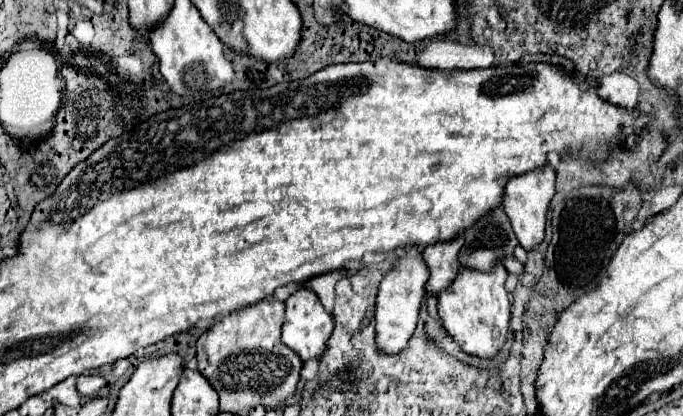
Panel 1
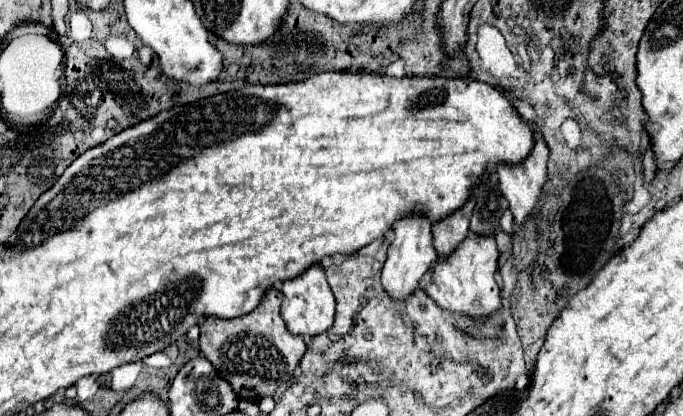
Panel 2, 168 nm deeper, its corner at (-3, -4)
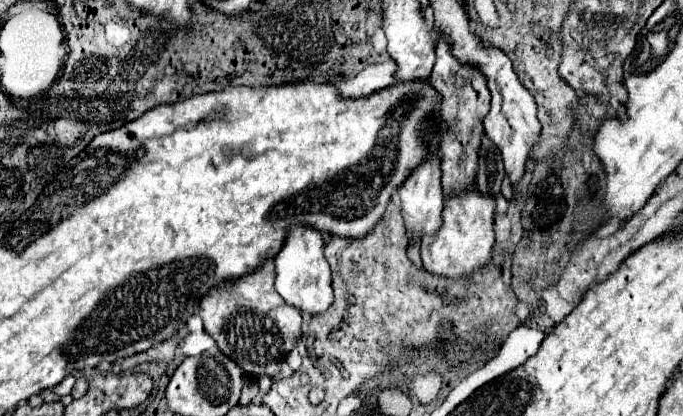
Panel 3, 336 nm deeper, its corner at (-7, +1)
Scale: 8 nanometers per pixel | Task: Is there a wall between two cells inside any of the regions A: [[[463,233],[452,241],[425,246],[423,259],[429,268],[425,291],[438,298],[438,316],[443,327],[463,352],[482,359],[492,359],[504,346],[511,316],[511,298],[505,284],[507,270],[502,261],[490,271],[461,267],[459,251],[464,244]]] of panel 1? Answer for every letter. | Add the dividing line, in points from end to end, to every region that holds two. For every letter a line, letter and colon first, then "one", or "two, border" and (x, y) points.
A: two, border (461, 267), (450, 283), (437, 295)

